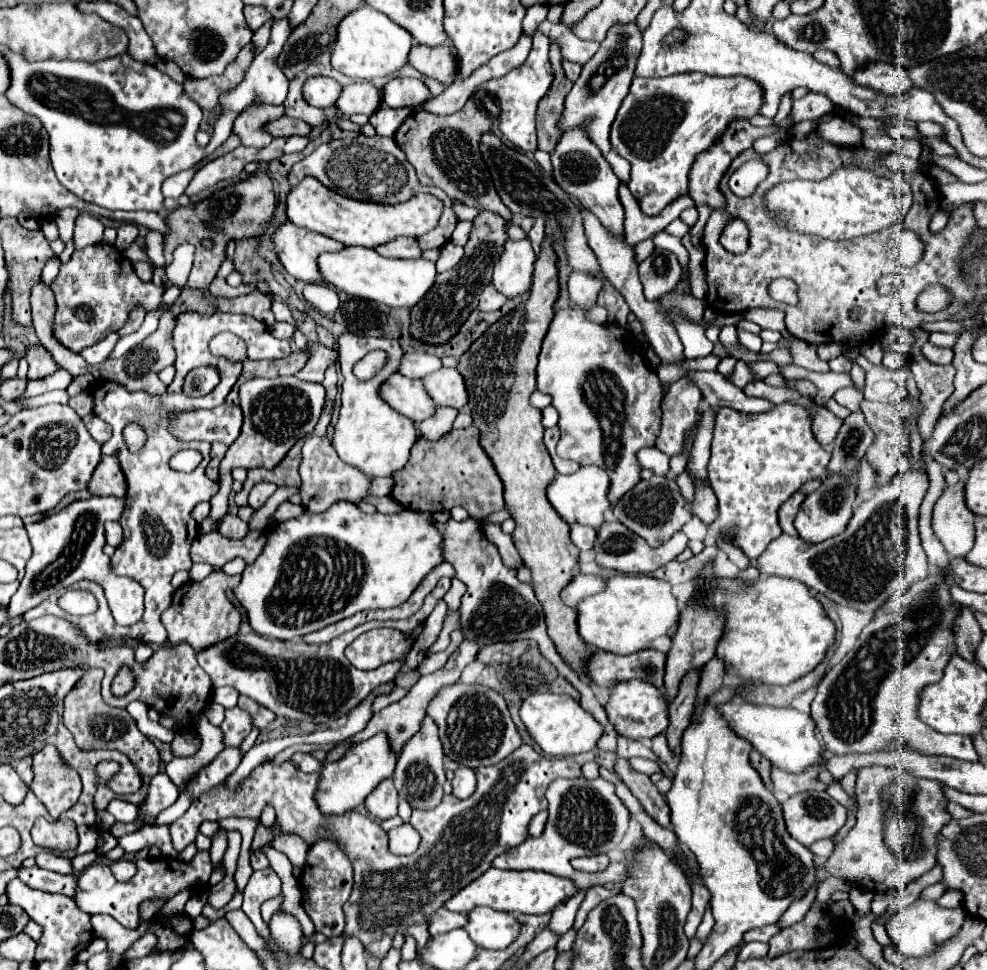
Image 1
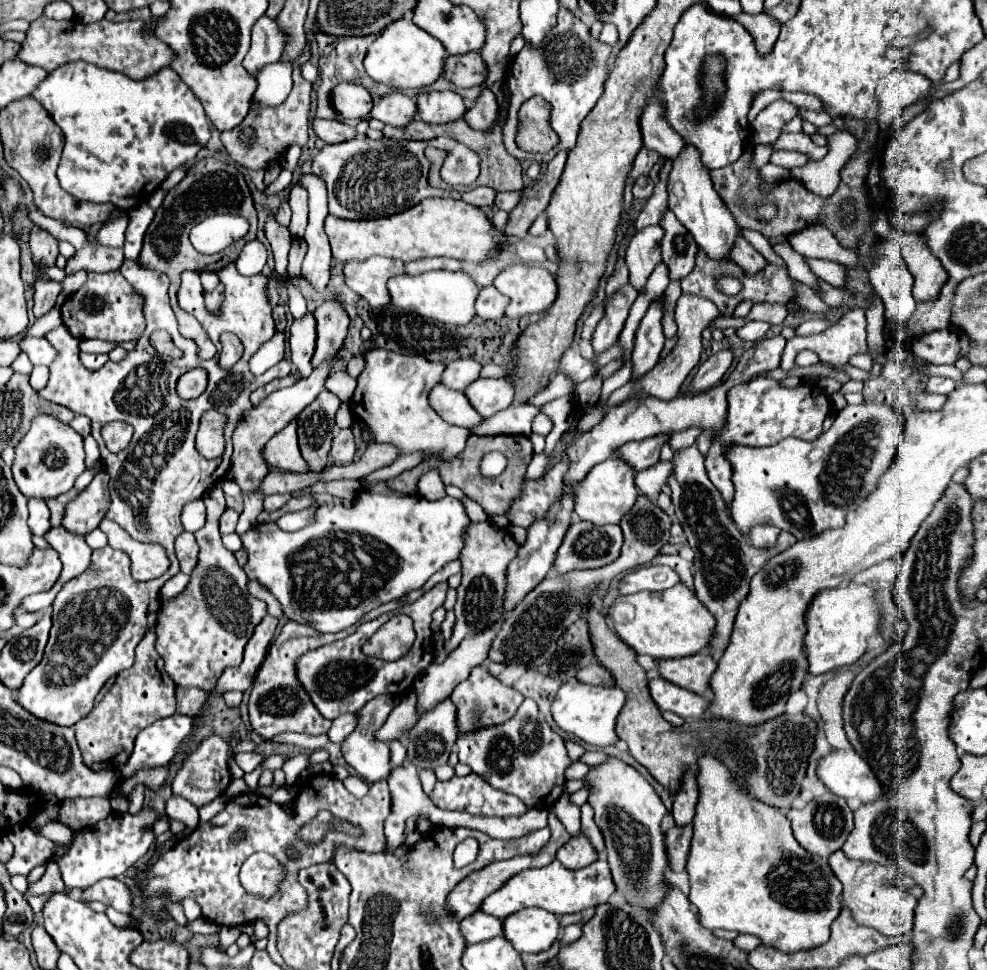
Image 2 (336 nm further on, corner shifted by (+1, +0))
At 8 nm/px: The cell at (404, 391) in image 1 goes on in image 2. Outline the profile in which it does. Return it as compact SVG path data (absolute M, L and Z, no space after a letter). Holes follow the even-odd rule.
M438 384L434 392L430 392L430 404L434 404L434 410L448 420L454 426L464 426L464 428L474 428L482 424L482 416L474 410L470 400L466 398L464 392L450 390L444 384Z

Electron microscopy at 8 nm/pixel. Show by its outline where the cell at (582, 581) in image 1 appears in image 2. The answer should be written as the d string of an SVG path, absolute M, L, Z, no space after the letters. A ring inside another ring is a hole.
M644 566L630 572L620 582L620 594L636 594L642 590L660 592L680 584L680 576L670 566Z

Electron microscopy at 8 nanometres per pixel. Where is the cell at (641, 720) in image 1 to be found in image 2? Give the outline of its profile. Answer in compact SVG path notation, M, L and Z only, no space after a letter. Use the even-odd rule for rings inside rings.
M654 678L654 680L650 680L648 686L650 686L650 694L660 710L670 710L684 720L702 718L710 708L708 698L694 694L686 688L680 688L676 684L670 684L664 678Z

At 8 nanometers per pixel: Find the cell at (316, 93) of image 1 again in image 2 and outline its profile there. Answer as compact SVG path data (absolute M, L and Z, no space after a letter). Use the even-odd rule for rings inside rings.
M340 84L334 88L334 108L342 118L366 118L372 110L372 96L364 86Z

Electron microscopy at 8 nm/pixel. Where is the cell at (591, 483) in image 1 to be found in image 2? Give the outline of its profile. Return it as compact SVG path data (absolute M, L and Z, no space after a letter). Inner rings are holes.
M610 458L606 462L596 464L582 488L578 488L578 500L576 500L576 514L582 520L588 520L592 524L620 524L622 516L630 512L638 498L638 490L634 488L634 470L630 464L626 464L620 458Z

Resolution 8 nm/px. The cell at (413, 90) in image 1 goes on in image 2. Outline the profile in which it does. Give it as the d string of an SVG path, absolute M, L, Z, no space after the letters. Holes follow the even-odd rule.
M452 90L424 92L418 96L418 116L428 124L448 124L460 120L466 110L462 96Z

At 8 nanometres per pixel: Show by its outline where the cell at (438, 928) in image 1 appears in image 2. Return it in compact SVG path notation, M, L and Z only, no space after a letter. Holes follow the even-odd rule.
M478 912L476 916L468 916L460 922L462 934L466 936L468 944L478 944L482 940L492 940L496 936L502 936L502 920L496 916L490 916L486 912Z

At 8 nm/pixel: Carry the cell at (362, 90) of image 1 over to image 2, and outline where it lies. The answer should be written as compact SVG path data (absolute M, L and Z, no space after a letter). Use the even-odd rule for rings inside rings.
M400 92L384 96L370 110L372 118L378 118L384 124L390 124L390 126L396 126L396 128L406 128L416 118L416 114L418 114L416 100L410 98L410 96L404 96Z

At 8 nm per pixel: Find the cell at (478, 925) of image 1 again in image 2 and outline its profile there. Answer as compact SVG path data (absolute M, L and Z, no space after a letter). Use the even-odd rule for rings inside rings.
M526 908L504 920L504 936L518 952L546 952L560 940L560 918L542 908Z

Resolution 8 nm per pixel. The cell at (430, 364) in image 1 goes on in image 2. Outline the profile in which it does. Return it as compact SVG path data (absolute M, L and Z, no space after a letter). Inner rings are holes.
M458 358L446 366L442 384L452 390L466 390L474 380L480 378L482 366L472 358Z

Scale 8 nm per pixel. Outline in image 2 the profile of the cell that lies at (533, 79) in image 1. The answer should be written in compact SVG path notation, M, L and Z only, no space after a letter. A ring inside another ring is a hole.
M560 6L558 22L550 30L550 34L546 34L544 42L540 46L526 44L512 58L510 70L506 74L506 82L512 92L508 122L504 126L504 144L506 144L508 154L520 162L522 160L550 162L560 150L572 150L576 146L580 122L588 116L588 112L596 106L598 98L604 92L604 82L608 78L610 54L612 54L612 46L608 46L600 40L594 40L590 36L590 28L578 16L574 16L570 10ZM536 94L542 94L542 98L546 98L552 104L552 128L560 136L560 144L546 154L522 152L514 142L516 134L518 134L518 124L520 124L518 110L528 98L532 98Z

